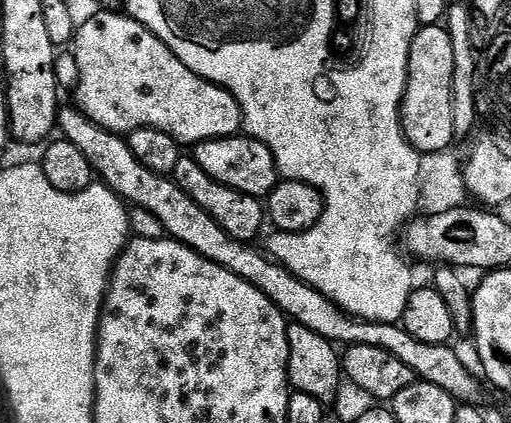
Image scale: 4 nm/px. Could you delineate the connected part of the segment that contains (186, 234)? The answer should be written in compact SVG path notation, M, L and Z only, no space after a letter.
M78 108L60 109L57 115L57 130L66 141L72 142L85 154L92 170L101 179L102 185L110 188L123 199L124 203L136 206L147 214L152 214L163 225L162 233L168 238L175 239L182 246L189 247L205 260L233 272L233 276L241 276L253 288L261 291L271 303L286 314L296 326L304 326L317 336L329 339L333 344L346 348L369 344L373 348L385 348L385 352L397 356L415 374L416 379L437 384L437 388L445 388L445 392L455 395L456 399L467 400L471 394L471 374L463 367L459 354L450 350L450 345L425 344L403 329L402 325L393 322L365 322L362 318L355 318L347 314L340 306L333 304L321 292L317 292L309 284L305 284L297 276L293 276L280 266L274 258L268 256L262 249L254 250L254 245L238 242L229 236L193 201L170 177L155 174L137 156L133 156L131 143L126 137L113 134L110 130L103 130L96 122L89 120Z

